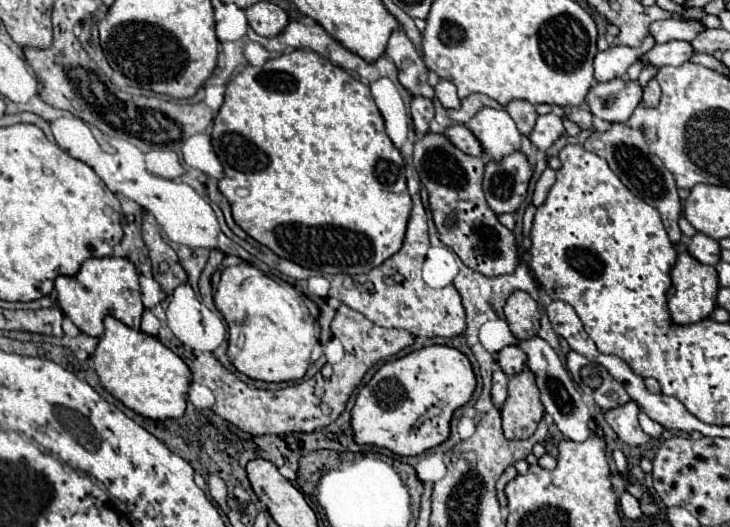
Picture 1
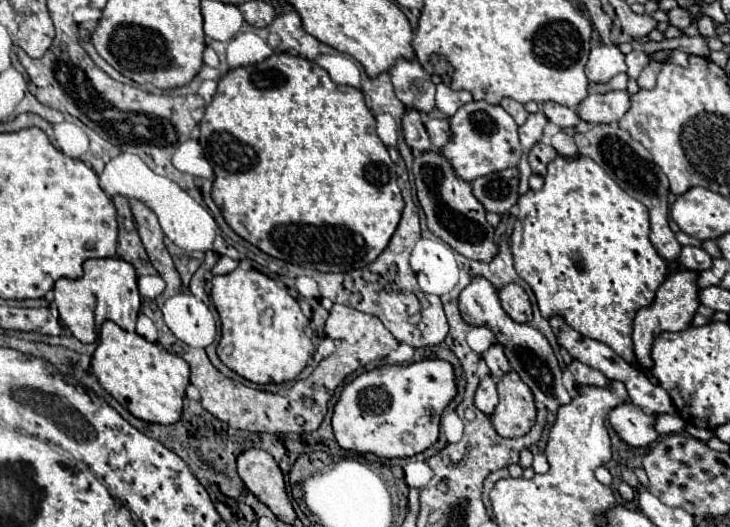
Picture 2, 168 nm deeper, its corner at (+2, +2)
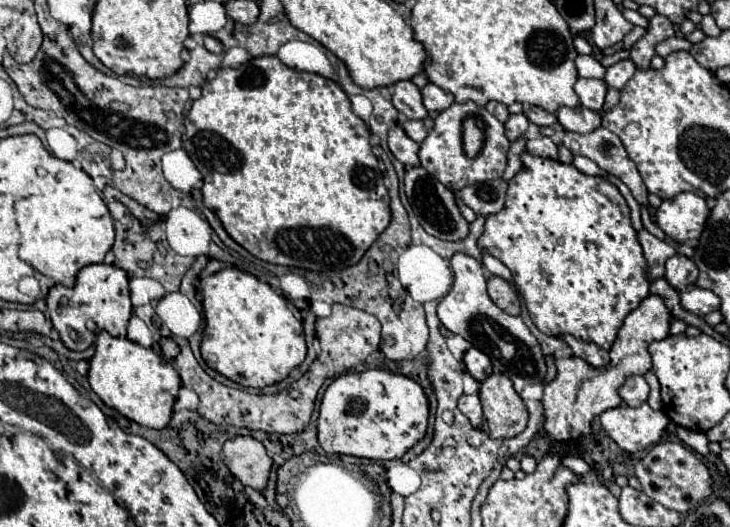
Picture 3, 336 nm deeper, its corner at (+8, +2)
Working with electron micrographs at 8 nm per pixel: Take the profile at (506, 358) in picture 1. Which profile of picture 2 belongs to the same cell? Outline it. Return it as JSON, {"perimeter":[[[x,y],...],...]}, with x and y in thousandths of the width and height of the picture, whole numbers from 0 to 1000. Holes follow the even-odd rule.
{"perimeter":[[[675,653],[670,664],[664,664],[662,668],[662,683],[667,687],[667,694],[673,702],[673,713],[686,717],[686,713],[692,713],[700,702],[700,694],[695,687],[695,676],[692,676],[686,653]]]}

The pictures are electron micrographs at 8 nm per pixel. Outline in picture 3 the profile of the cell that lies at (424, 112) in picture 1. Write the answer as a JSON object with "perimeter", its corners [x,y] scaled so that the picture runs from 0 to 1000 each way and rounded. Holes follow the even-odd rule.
{"perimeter":[[[547,235],[533,247],[530,277],[533,277],[536,292],[538,292],[555,319],[568,319],[568,315],[574,315],[574,304],[571,304],[571,269],[560,266],[560,258],[555,258],[555,250],[552,250],[552,243],[549,243]]]}

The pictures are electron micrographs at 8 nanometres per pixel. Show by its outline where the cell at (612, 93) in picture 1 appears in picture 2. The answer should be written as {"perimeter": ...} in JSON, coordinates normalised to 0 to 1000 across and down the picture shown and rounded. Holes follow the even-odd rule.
{"perimeter":[[[859,171],[837,175],[810,175],[793,201],[790,216],[807,235],[845,235],[856,213],[864,205]]]}

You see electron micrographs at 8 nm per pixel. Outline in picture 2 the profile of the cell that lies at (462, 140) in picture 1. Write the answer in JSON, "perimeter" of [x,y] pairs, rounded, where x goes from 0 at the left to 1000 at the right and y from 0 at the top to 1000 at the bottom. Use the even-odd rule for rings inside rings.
{"perimeter":[[[579,220],[579,231],[582,231],[582,243],[588,247],[588,258],[590,258],[590,269],[596,281],[607,281],[615,266],[618,266],[618,243],[615,243],[615,228],[585,228],[585,220]]]}

